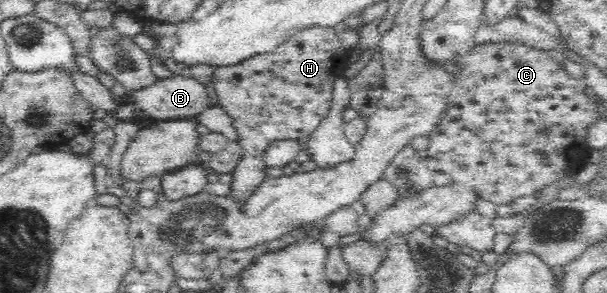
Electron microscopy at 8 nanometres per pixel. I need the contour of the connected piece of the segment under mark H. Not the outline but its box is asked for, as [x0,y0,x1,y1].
[213,26,344,207]

